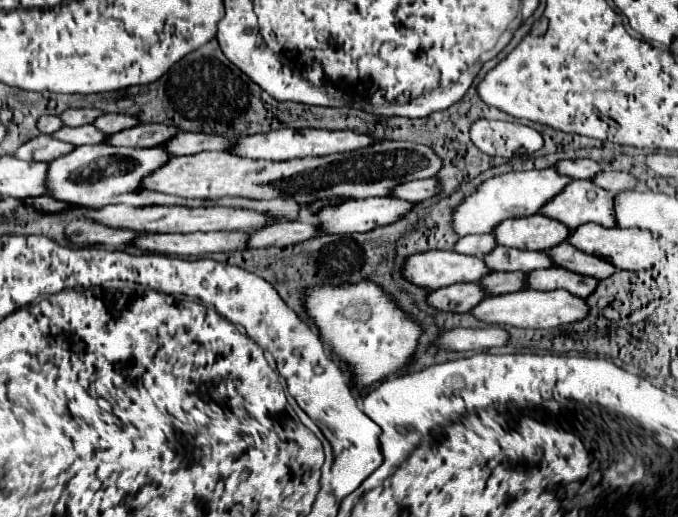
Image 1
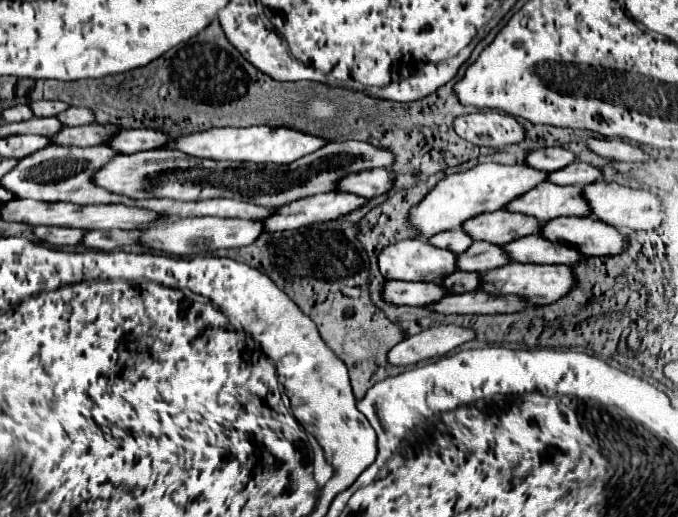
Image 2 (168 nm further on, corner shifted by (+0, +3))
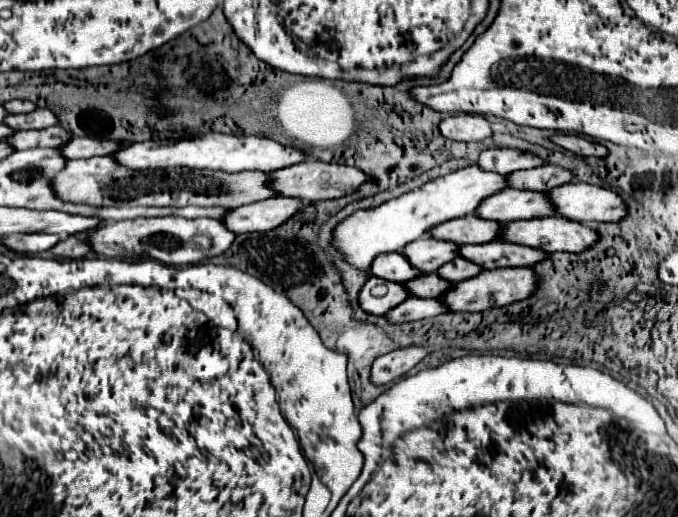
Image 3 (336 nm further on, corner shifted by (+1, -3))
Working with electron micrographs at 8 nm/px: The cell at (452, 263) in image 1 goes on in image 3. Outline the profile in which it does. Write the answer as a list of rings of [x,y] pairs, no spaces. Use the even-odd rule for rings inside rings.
[[[389,252],[389,254],[379,254],[373,264],[371,264],[371,274],[383,280],[391,280],[391,282],[407,282],[415,276],[419,276],[421,272],[415,270],[401,252]]]

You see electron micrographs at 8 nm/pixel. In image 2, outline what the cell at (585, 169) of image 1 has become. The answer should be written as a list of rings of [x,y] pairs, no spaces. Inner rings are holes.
[[[544,148],[544,150],[530,152],[528,158],[526,158],[526,164],[532,166],[532,168],[540,168],[544,172],[556,172],[556,170],[566,168],[574,160],[576,160],[576,156],[570,150],[564,150],[564,148]]]

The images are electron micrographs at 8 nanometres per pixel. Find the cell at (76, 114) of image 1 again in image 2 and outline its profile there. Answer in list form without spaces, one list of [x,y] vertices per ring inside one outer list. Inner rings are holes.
[[[40,100],[40,102],[30,102],[32,112],[36,112],[36,116],[58,116],[60,112],[68,110],[66,102],[48,102],[48,100]]]

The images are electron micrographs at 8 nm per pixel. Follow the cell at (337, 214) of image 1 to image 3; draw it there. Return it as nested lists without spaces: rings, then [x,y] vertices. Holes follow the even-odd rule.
[[[267,198],[261,202],[253,202],[247,206],[231,208],[223,216],[223,224],[235,232],[259,232],[259,230],[271,230],[279,226],[279,222],[285,222],[299,210],[297,198]]]

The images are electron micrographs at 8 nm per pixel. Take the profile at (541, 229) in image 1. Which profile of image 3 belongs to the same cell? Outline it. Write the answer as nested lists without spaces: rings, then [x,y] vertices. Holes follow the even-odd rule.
[[[467,214],[435,226],[429,234],[437,240],[455,242],[457,246],[461,246],[461,244],[481,244],[481,242],[497,240],[499,230],[501,230],[499,222],[491,222],[477,218],[475,214]]]

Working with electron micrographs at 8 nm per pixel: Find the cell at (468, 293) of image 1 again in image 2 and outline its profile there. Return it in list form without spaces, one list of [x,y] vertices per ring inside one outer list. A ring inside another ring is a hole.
[[[386,282],[384,284],[384,300],[392,304],[406,306],[428,306],[440,302],[446,296],[446,288],[442,284],[432,282]]]

